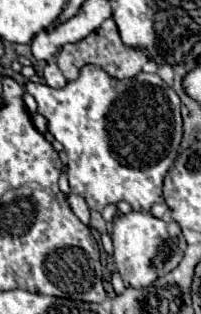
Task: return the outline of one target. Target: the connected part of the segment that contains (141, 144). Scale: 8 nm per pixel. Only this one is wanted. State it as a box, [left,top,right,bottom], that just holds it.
[25,65,181,213]

